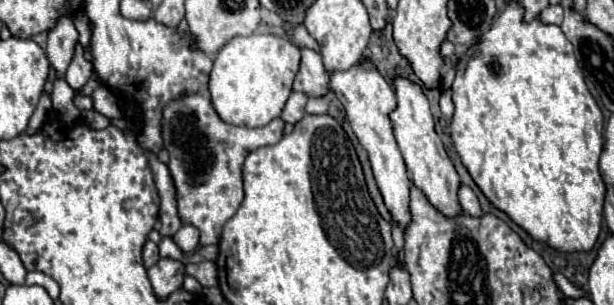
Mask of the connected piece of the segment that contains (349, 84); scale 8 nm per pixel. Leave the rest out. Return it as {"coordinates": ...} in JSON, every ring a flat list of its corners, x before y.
{"coordinates":[[362,59,356,65,352,65,352,69,332,73,332,93,344,105,350,127,370,157,374,179,378,183,378,189,384,197,388,211,402,227,406,227,406,221,410,221,410,213,406,213,406,205,410,199,410,177,402,153,394,141,394,133,390,129,390,119,388,119,388,113,390,109,394,109,394,101,396,101,392,85,378,73,372,61]]}

